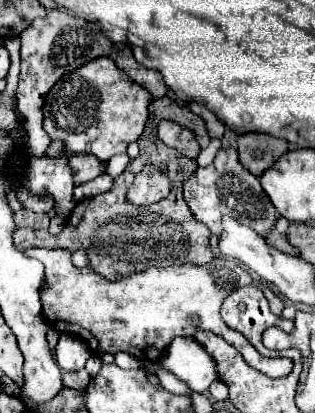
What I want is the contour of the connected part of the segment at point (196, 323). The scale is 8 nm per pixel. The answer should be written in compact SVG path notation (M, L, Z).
M30 248L24 254L38 258L46 266L46 288L42 290L40 298L42 298L42 314L48 320L50 328L82 338L92 348L92 352L116 354L122 350L122 352L128 352L144 362L156 362L176 336L194 336L198 330L210 330L214 334L224 334L226 342L230 342L238 352L242 352L242 358L258 372L272 376L272 378L288 376L292 372L290 358L280 358L278 362L274 362L274 358L262 356L240 332L230 330L224 324L224 320L220 316L220 306L224 302L224 296L228 296L234 288L248 286L248 282L250 282L248 272L240 266L240 262L234 262L234 258L220 256L220 258L214 258L206 266L182 264L182 266L166 266L166 268L148 268L144 272L126 276L118 282L110 282L110 280L102 278L100 274L94 274L94 270L90 270L88 266L76 268L72 264L72 252L64 250L64 248L56 248L56 250Z

